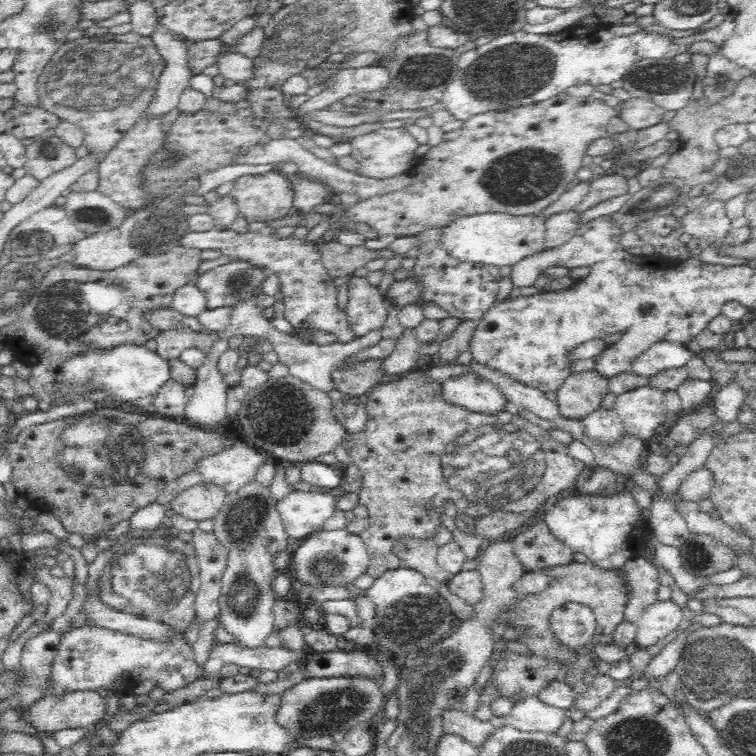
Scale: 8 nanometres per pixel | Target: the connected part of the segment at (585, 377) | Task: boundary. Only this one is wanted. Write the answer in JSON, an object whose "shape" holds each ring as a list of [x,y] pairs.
{"shape":[[[596,369],[571,373],[556,392],[555,403],[558,405],[559,413],[564,418],[583,419],[602,406],[602,399],[609,392],[608,385],[609,379],[600,376]]]}

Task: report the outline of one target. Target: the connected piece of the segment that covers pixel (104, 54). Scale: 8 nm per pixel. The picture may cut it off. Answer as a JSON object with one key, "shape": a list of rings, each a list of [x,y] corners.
{"shape":[[[133,32],[84,34],[64,43],[52,56],[38,81],[40,107],[80,127],[84,131],[83,145],[100,162],[156,99],[164,66],[149,37]]]}

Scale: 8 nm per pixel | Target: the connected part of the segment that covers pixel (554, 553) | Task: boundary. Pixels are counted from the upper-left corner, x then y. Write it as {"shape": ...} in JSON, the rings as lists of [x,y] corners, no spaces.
{"shape":[[[542,520],[526,525],[518,536],[511,535],[510,542],[516,557],[530,572],[571,564],[574,560],[574,552],[556,540]]]}

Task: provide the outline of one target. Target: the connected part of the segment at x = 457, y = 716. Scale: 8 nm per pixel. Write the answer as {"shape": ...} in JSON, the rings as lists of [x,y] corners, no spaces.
{"shape":[[[448,709],[443,714],[443,731],[445,734],[455,734],[478,748],[495,731],[490,721],[480,720],[472,714]]]}

